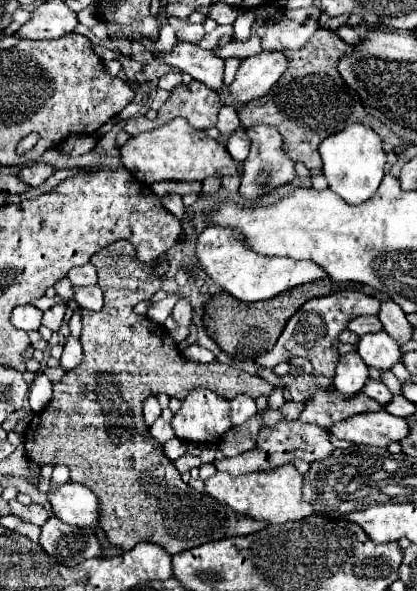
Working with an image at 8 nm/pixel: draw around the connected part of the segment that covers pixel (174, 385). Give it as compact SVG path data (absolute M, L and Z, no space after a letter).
M115 241L103 249L99 249L91 263L97 267L99 287L105 297L105 305L99 313L95 311L81 311L83 315L83 331L81 331L81 345L83 345L83 361L67 371L61 381L53 383L53 397L49 405L33 415L29 427L25 429L25 453L29 461L43 465L67 465L69 479L79 485L87 485L101 501L101 527L107 533L107 539L113 547L121 551L131 551L139 541L149 541L165 547L167 553L177 555L181 551L199 547L209 541L219 541L225 537L249 535L265 527L261 521L249 521L249 517L241 517L239 513L227 513L225 505L213 501L213 497L205 493L197 493L191 485L185 485L181 473L175 465L165 457L161 445L149 435L147 425L143 423L143 401L151 395L165 393L169 397L177 397L183 401L193 389L205 387L217 393L223 399L233 399L235 395L243 393L251 399L261 395L269 397L273 385L261 379L259 375L249 375L237 367L213 361L207 365L191 363L181 357L177 345L169 337L163 325L149 321L147 317L135 315L133 307L145 297L151 297L159 291L161 281L151 277L151 265L137 261L131 243Z

